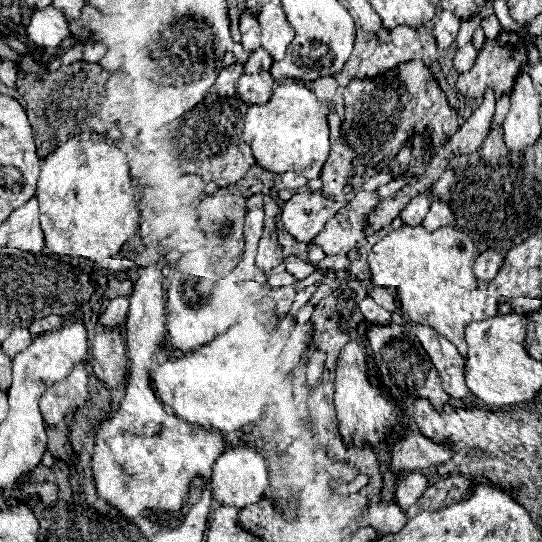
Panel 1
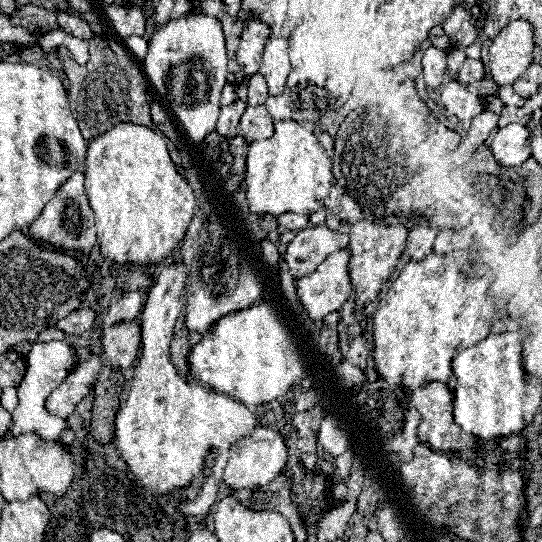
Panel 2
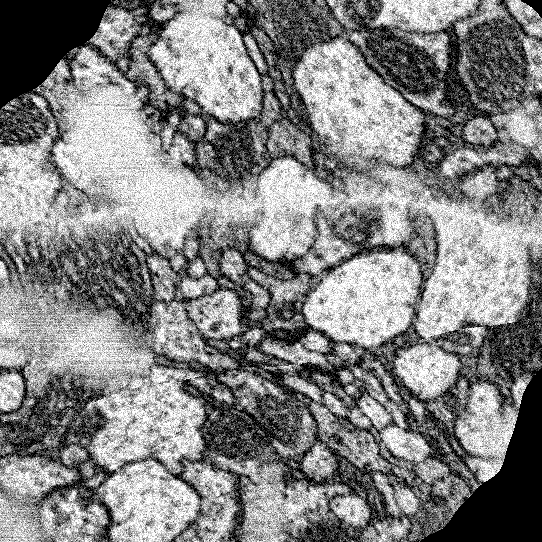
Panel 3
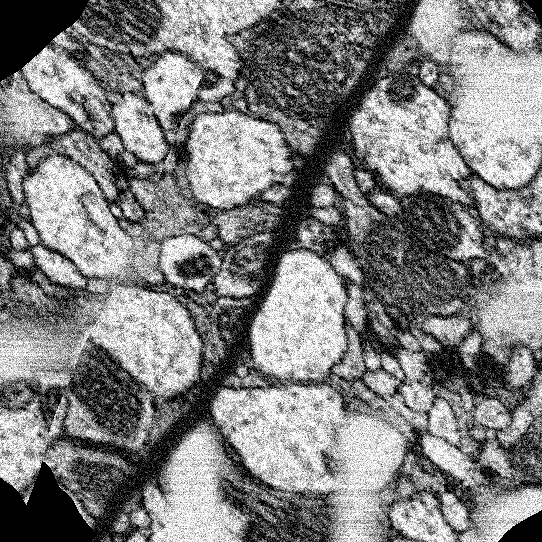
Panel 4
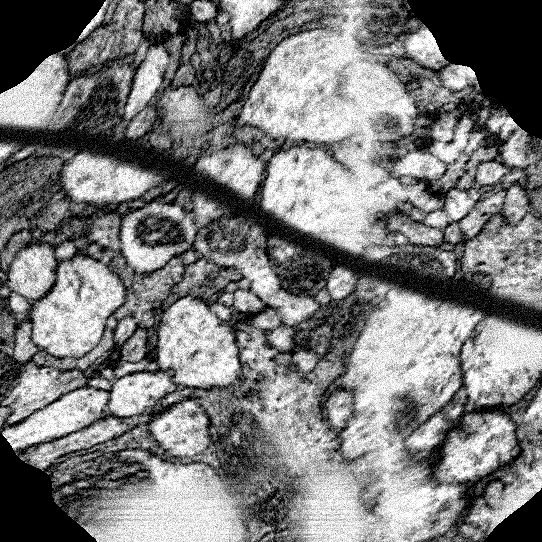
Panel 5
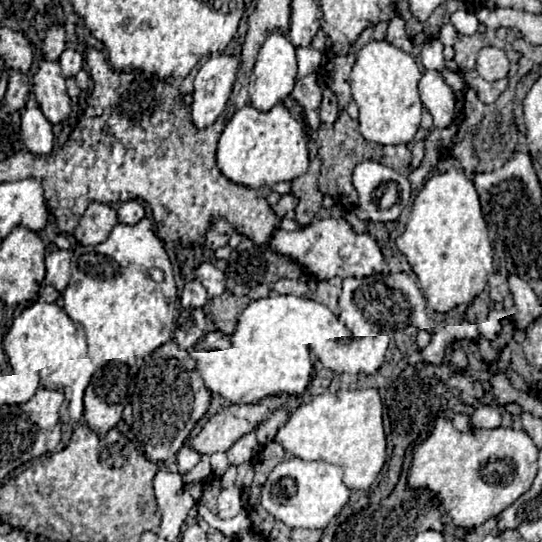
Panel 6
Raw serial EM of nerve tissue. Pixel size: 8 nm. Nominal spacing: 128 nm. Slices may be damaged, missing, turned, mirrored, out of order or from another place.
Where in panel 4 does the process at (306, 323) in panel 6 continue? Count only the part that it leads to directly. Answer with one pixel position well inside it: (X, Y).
(296, 327)

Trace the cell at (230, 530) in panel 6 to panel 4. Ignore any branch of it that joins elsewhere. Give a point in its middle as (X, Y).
(470, 474)

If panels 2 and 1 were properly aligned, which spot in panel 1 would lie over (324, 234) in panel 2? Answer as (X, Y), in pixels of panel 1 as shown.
(318, 197)

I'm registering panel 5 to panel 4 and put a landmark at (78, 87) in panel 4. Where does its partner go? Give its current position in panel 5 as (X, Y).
(71, 417)

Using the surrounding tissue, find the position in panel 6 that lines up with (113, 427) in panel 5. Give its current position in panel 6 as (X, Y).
(266, 19)

